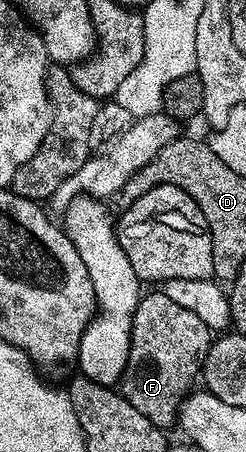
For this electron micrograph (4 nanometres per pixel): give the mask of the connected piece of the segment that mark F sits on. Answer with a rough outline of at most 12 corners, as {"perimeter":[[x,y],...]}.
{"perimeter":[[162,292],[132,314],[118,389],[155,426],[177,421],[210,349]]}

